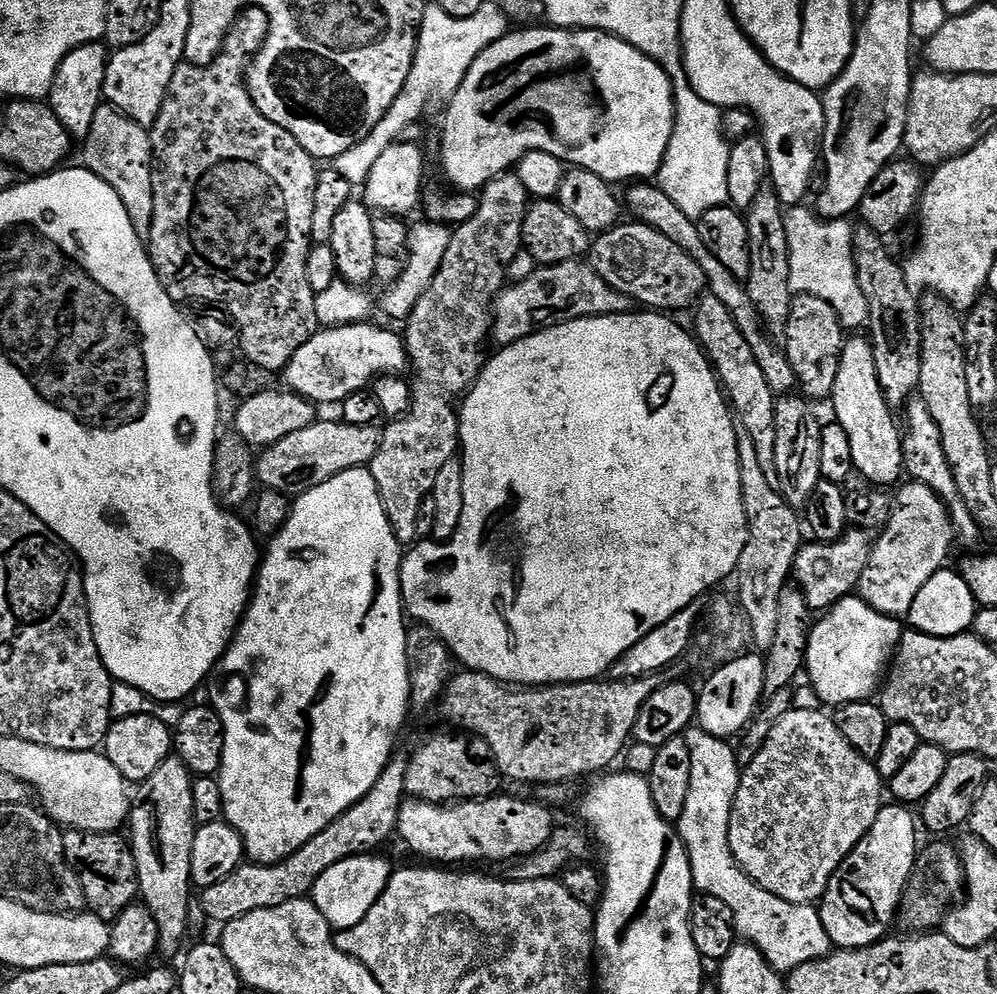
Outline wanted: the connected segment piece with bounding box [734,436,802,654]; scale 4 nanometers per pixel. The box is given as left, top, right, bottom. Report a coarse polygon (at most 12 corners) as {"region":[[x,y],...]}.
{"region":[[741,454],[748,541],[734,581],[752,644],[774,646],[778,606],[802,547],[802,520]]}

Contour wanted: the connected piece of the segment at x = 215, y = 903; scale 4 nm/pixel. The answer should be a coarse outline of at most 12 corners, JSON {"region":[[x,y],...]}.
{"region":[[407,759],[276,864],[241,863],[203,889],[223,926],[305,899],[330,866],[397,835]]}

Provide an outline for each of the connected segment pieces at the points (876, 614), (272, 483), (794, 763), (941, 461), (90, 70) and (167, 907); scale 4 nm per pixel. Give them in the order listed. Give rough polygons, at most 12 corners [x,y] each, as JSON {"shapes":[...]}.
{"shapes":[[[859,594],[813,623],[806,677],[831,706],[868,702],[901,621]],[[317,419],[256,456],[265,489],[295,498],[371,465],[376,424]],[[786,713],[746,764],[730,850],[815,905],[884,788],[829,713]],[[924,400],[905,407],[904,468],[948,508],[953,533],[981,537]],[[83,44],[58,66],[46,100],[73,141],[102,106],[109,49]],[[169,757],[129,811],[139,897],[157,951],[188,930],[191,772]]]}

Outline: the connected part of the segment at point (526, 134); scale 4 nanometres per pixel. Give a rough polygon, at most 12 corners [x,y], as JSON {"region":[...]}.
{"region":[[595,28],[509,31],[447,101],[476,194],[527,152],[644,182],[676,125],[654,58]]}

